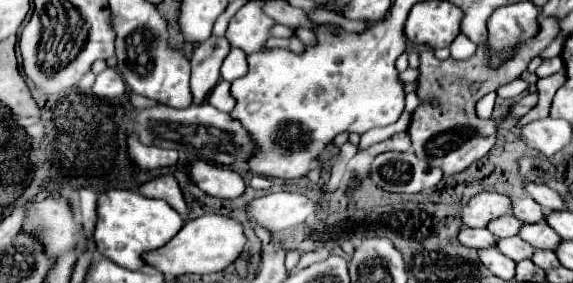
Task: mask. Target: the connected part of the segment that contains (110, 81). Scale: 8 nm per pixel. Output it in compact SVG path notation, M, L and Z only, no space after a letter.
M105 68L97 76L95 86L93 86L93 92L97 96L121 96L121 94L125 94L125 90L127 90L127 86L115 68Z

